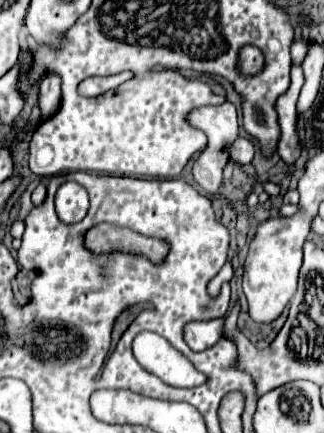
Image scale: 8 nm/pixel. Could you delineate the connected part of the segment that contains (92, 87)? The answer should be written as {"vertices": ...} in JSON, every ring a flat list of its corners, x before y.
{"vertices":[[123,72,123,74,115,74,115,76,95,76,95,78,87,78,79,84,79,94,81,96,99,96,111,88,117,88,121,82,129,80,133,74,131,72]]}

